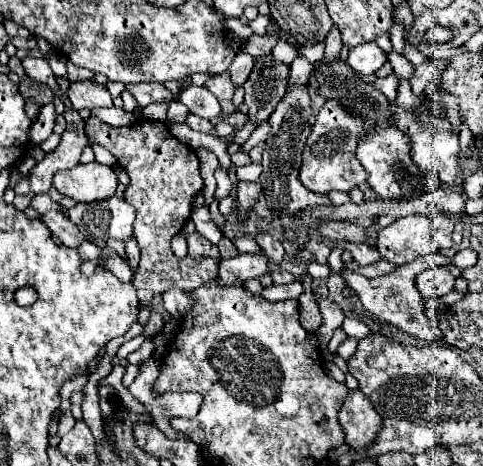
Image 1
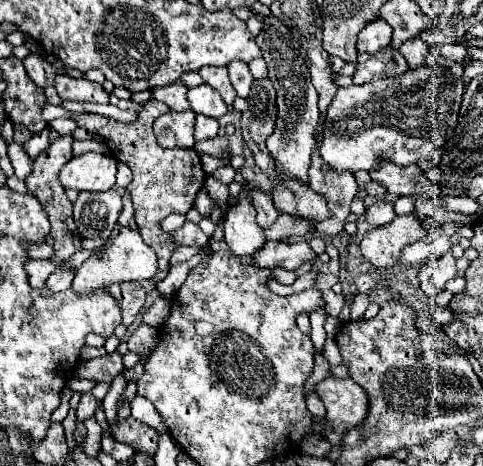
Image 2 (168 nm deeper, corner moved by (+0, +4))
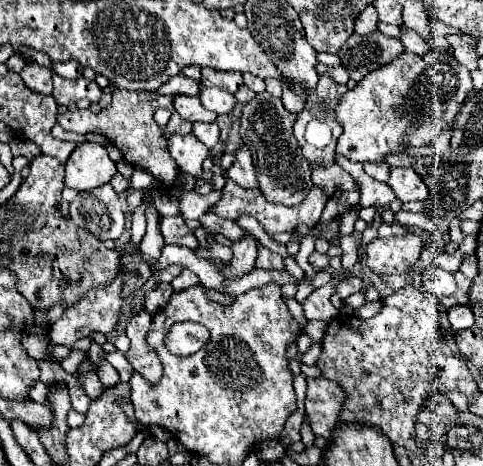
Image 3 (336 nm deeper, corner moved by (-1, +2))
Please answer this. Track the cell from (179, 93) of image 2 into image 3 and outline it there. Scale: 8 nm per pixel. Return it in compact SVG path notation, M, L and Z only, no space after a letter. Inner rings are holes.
M178 95L174 99L174 109L178 111L178 115L190 123L196 123L196 121L202 121L202 123L212 123L216 121L216 113L210 113L202 107L200 99L198 97L188 97L188 95Z

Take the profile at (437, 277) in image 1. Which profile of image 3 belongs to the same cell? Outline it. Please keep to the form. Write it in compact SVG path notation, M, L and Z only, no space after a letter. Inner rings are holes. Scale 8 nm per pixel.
M428 267L428 269L424 269L422 271L422 283L424 283L426 291L434 293L436 297L452 295L456 291L454 275L444 271L442 267Z

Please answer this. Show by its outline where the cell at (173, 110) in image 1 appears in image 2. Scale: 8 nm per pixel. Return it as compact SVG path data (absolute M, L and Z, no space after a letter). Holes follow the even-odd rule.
M191 109L183 113L167 111L155 121L153 131L155 131L157 141L165 147L189 147L191 149L195 143L193 123L195 123L195 113Z

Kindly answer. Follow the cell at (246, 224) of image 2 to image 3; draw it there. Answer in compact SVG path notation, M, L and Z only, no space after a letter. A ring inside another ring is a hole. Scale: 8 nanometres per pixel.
M250 235L238 243L232 245L232 251L234 251L234 257L232 261L228 263L228 267L224 267L224 277L226 279L238 279L238 275L244 275L248 271L252 271L254 267L254 261L256 261L256 255L258 255L258 241Z

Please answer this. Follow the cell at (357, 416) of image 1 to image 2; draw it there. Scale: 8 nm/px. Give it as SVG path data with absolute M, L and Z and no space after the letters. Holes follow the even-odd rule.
M327 377L317 383L317 393L327 407L327 433L331 445L343 443L343 433L361 425L367 417L369 399L361 385L351 379Z

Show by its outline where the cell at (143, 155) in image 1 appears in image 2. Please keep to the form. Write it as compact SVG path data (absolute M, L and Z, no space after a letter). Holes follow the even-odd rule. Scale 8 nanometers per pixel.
M157 101L157 105L155 103L147 103L145 109L139 113L139 117L137 117L135 123L119 123L119 121L113 121L109 117L93 115L93 113L73 113L66 111L62 106L53 106L49 105L49 103L43 107L43 119L47 123L56 118L73 118L77 119L79 127L85 127L87 131L101 135L103 141L107 143L109 151L115 155L115 159L121 161L121 163L125 163L133 171L133 179L127 185L127 191L131 193L131 203L133 203L133 209L135 209L135 221L137 221L139 233L141 233L143 241L155 251L159 269L157 269L155 277L149 279L149 281L125 283L127 287L117 287L117 285L107 287L109 293L121 303L123 323L125 325L131 325L135 321L135 317L139 315L139 311L145 305L145 297L169 273L169 267L171 267L169 259L171 259L173 251L177 249L177 245L175 245L175 241L171 241L171 233L163 231L161 221L167 215L173 215L173 213L185 215L193 207L197 193L205 185L205 173L203 173L201 159L199 159L197 151L193 151L193 149L181 149L181 147L167 149L167 147L161 147L157 143L157 139L153 135L153 123L161 115L159 107L161 107L159 101Z

